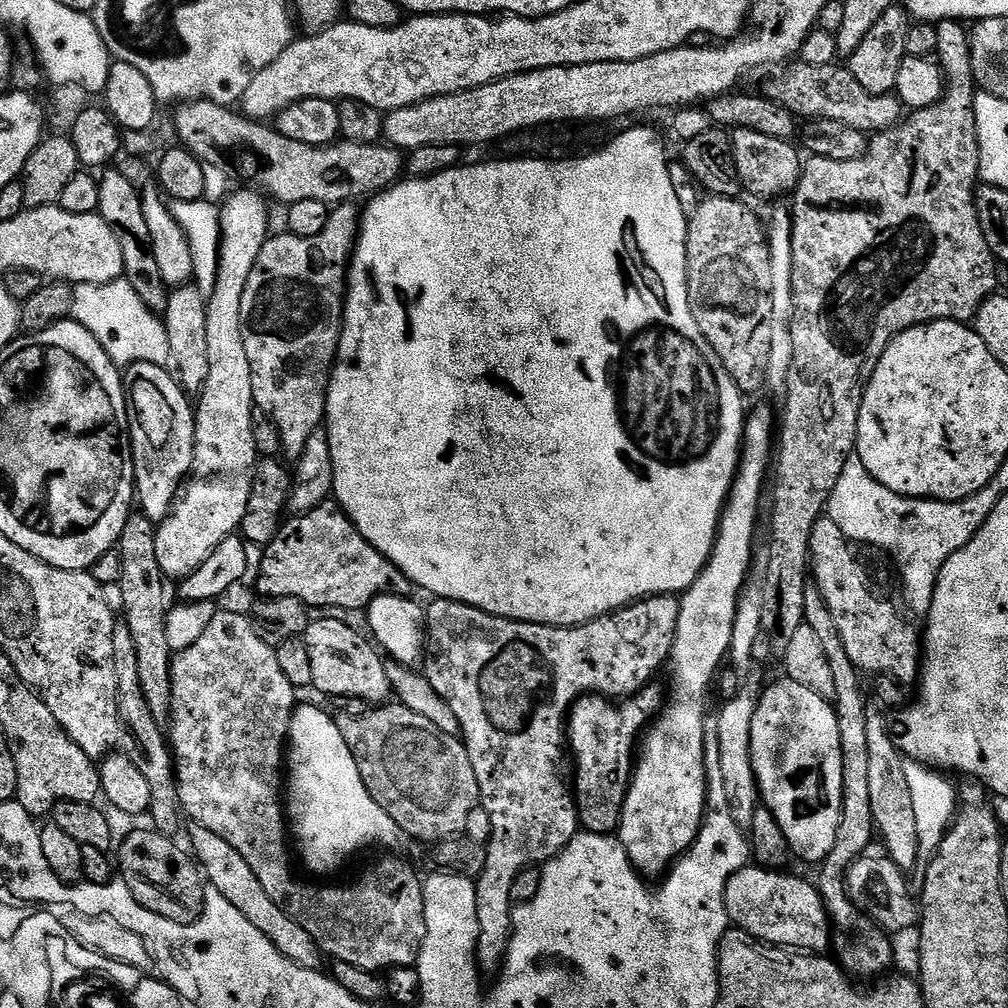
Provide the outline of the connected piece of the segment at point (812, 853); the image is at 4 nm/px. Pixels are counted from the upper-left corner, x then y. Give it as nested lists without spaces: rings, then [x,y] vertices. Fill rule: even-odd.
[[[781,678],[777,684],[772,684],[764,693],[759,693],[756,709],[754,710],[754,722],[750,730],[750,754],[752,755],[752,766],[756,775],[756,786],[758,789],[759,799],[763,807],[774,814],[778,826],[782,826],[782,834],[786,834],[786,842],[790,849],[791,855],[800,860],[805,860],[813,866],[819,865],[830,854],[834,846],[834,834],[838,834],[838,822],[842,814],[842,794],[844,793],[844,783],[842,782],[842,742],[838,734],[838,718],[836,717],[835,707],[829,701],[824,700],[814,690],[802,686],[802,682],[794,682],[787,678]]]

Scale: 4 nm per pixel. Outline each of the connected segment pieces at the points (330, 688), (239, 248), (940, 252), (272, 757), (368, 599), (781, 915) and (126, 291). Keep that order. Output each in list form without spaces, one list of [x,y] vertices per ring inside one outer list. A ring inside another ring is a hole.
[[[314,621],[309,623],[302,639],[310,650],[310,666],[314,669],[312,688],[315,691],[325,692],[325,697],[328,698],[349,696],[350,698],[364,699],[370,706],[383,705],[392,696],[390,678],[386,678],[385,661],[380,661],[381,653],[374,647],[373,641],[354,634],[348,625],[336,621]]]
[[[233,191],[223,201],[220,213],[220,248],[217,258],[217,280],[208,301],[208,317],[206,318],[206,338],[210,346],[210,374],[206,378],[206,386],[200,392],[198,403],[194,408],[196,417],[196,456],[192,459],[192,470],[186,487],[181,491],[166,519],[159,521],[156,529],[156,549],[158,550],[158,566],[165,577],[179,582],[185,576],[194,574],[214,550],[228,536],[233,535],[244,521],[246,506],[250,502],[250,490],[254,482],[254,470],[258,463],[256,442],[257,429],[252,429],[252,375],[250,374],[250,358],[246,358],[244,345],[244,323],[242,322],[242,296],[246,294],[246,284],[250,282],[250,274],[262,254],[264,243],[270,239],[268,232],[268,204],[259,191]]]
[[[959,20],[939,21],[939,23],[936,24],[936,29],[938,30],[938,50],[936,51],[936,56],[938,57],[938,63],[944,74],[945,83],[944,94],[941,96],[940,100],[938,102],[934,102],[934,106],[926,106],[925,108],[915,109],[915,111],[911,114],[905,115],[904,119],[901,120],[899,124],[896,124],[892,128],[887,128],[885,132],[875,133],[875,135],[871,137],[868,151],[864,153],[862,158],[858,158],[854,162],[834,162],[825,156],[812,156],[811,159],[809,159],[809,164],[807,161],[807,163],[803,165],[800,182],[794,190],[794,195],[796,195],[796,206],[794,210],[791,209],[790,212],[792,218],[792,245],[794,246],[794,274],[792,275],[794,306],[792,307],[791,322],[792,341],[794,342],[794,358],[792,359],[792,373],[788,375],[788,387],[786,389],[786,397],[788,396],[788,401],[784,404],[784,426],[782,428],[782,436],[780,438],[779,435],[778,451],[774,456],[774,480],[776,476],[776,485],[774,485],[773,488],[771,485],[770,488],[770,504],[772,500],[772,537],[768,540],[768,569],[764,572],[764,580],[762,579],[762,587],[764,590],[764,597],[762,598],[762,629],[767,632],[769,636],[775,638],[775,647],[780,650],[788,644],[788,637],[793,636],[793,634],[797,632],[798,626],[805,624],[804,607],[806,606],[806,586],[810,583],[810,557],[808,555],[808,551],[810,550],[810,534],[814,530],[814,526],[825,515],[830,494],[834,490],[834,486],[838,486],[838,474],[842,474],[842,466],[846,466],[848,457],[853,455],[856,447],[858,418],[860,417],[860,407],[862,406],[864,391],[870,382],[870,378],[874,374],[874,370],[878,366],[878,362],[882,358],[882,354],[888,349],[890,342],[899,332],[905,332],[911,328],[916,328],[919,324],[933,324],[935,320],[959,320],[961,322],[975,321],[976,312],[985,304],[989,296],[993,295],[993,293],[997,291],[996,268],[998,269],[998,261],[996,255],[994,255],[994,253],[990,250],[988,239],[982,230],[980,215],[976,209],[976,190],[978,187],[978,181],[980,180],[980,143],[976,137],[976,115],[974,114],[974,102],[976,101],[978,89],[976,87],[976,79],[974,78],[972,63],[970,62],[970,42],[968,41],[970,32],[969,29]]]
[[[217,611],[215,618],[206,626],[206,631],[202,633],[202,638],[194,642],[185,652],[175,653],[172,657],[172,715],[170,725],[172,724],[172,734],[170,732],[170,747],[174,753],[174,767],[176,783],[179,785],[180,806],[185,813],[192,815],[191,819],[202,825],[206,830],[214,830],[218,838],[226,838],[246,862],[250,862],[250,870],[262,882],[266,894],[274,898],[314,938],[314,942],[319,946],[321,953],[332,960],[341,960],[350,962],[350,966],[358,966],[367,972],[383,973],[385,970],[393,968],[411,968],[419,961],[420,951],[424,945],[424,939],[428,931],[426,930],[426,906],[424,905],[424,885],[422,876],[419,876],[410,865],[404,860],[399,860],[396,856],[388,856],[385,860],[380,860],[361,880],[356,880],[347,888],[344,884],[328,884],[332,882],[316,882],[311,888],[308,884],[303,884],[298,877],[292,873],[292,856],[288,853],[288,840],[290,844],[290,828],[286,823],[286,804],[282,799],[282,769],[286,764],[286,745],[288,743],[288,731],[292,725],[292,713],[298,707],[298,689],[282,674],[282,666],[278,666],[276,649],[273,645],[266,643],[258,633],[256,633],[255,623],[249,617],[242,614],[232,614],[224,611]]]
[[[335,502],[319,504],[314,510],[291,517],[282,530],[263,549],[260,573],[254,579],[254,587],[261,597],[285,596],[298,598],[309,608],[345,607],[346,610],[367,609],[380,596],[401,596],[407,600],[417,595],[418,589],[394,562],[390,562],[356,528],[356,523]]]
[[[749,866],[738,870],[726,882],[726,910],[728,919],[739,931],[750,934],[755,940],[759,940],[769,946],[799,950],[805,954],[824,954],[829,951],[834,940],[832,921],[828,919],[828,911],[824,905],[824,899],[820,896],[819,887],[800,876],[791,876],[788,870],[769,870],[759,866]]]
[[[124,278],[109,284],[78,284],[72,294],[72,316],[106,350],[116,367],[124,370],[130,364],[150,362],[161,366],[172,359],[170,338],[164,329],[164,321],[147,308],[134,288]]]

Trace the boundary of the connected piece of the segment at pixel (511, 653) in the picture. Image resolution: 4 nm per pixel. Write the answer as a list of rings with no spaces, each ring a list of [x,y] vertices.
[[[675,595],[654,596],[647,601],[648,629],[637,640],[631,640],[620,629],[620,624],[611,615],[601,616],[598,620],[591,620],[585,624],[573,624],[571,628],[557,628],[555,624],[531,624],[525,620],[507,620],[501,616],[492,616],[468,604],[459,604],[453,600],[439,598],[431,601],[432,605],[426,608],[426,651],[422,657],[422,671],[428,677],[430,686],[454,710],[454,718],[460,723],[460,736],[464,741],[464,748],[470,754],[470,766],[474,766],[474,778],[478,778],[478,790],[480,791],[479,807],[490,814],[490,826],[492,827],[492,841],[486,846],[486,866],[482,874],[475,881],[476,885],[476,909],[478,910],[478,942],[476,943],[476,962],[485,977],[495,977],[504,960],[509,959],[508,943],[512,941],[512,909],[514,907],[510,898],[510,886],[514,886],[514,878],[522,874],[522,870],[543,866],[554,859],[558,853],[568,847],[568,843],[581,831],[580,811],[576,809],[576,798],[573,789],[564,781],[560,773],[560,763],[566,760],[566,717],[573,704],[581,696],[607,696],[609,698],[631,698],[643,688],[648,687],[657,679],[656,671],[669,663],[674,646],[674,638],[678,630],[680,618],[680,601]]]

